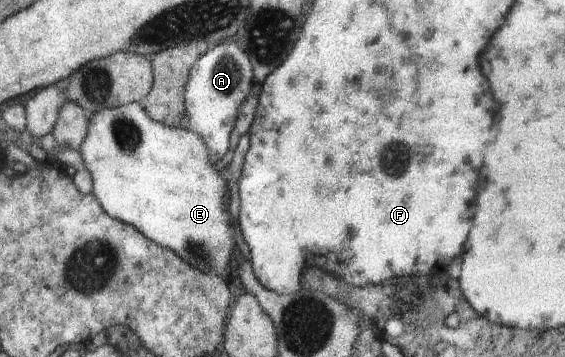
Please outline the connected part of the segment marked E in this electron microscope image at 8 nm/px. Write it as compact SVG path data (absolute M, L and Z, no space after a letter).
M131 102L93 114L89 120L88 136L79 152L94 182L92 193L112 218L142 230L146 238L154 238L154 242L162 242L162 246L170 246L170 250L178 250L186 262L194 262L194 266L202 266L202 270L223 275L228 272L226 264L232 246L234 252L238 249L236 240L232 240L234 212L230 214L230 210L222 206L226 182L210 166L209 147L198 134L181 127L158 124L140 102Z

